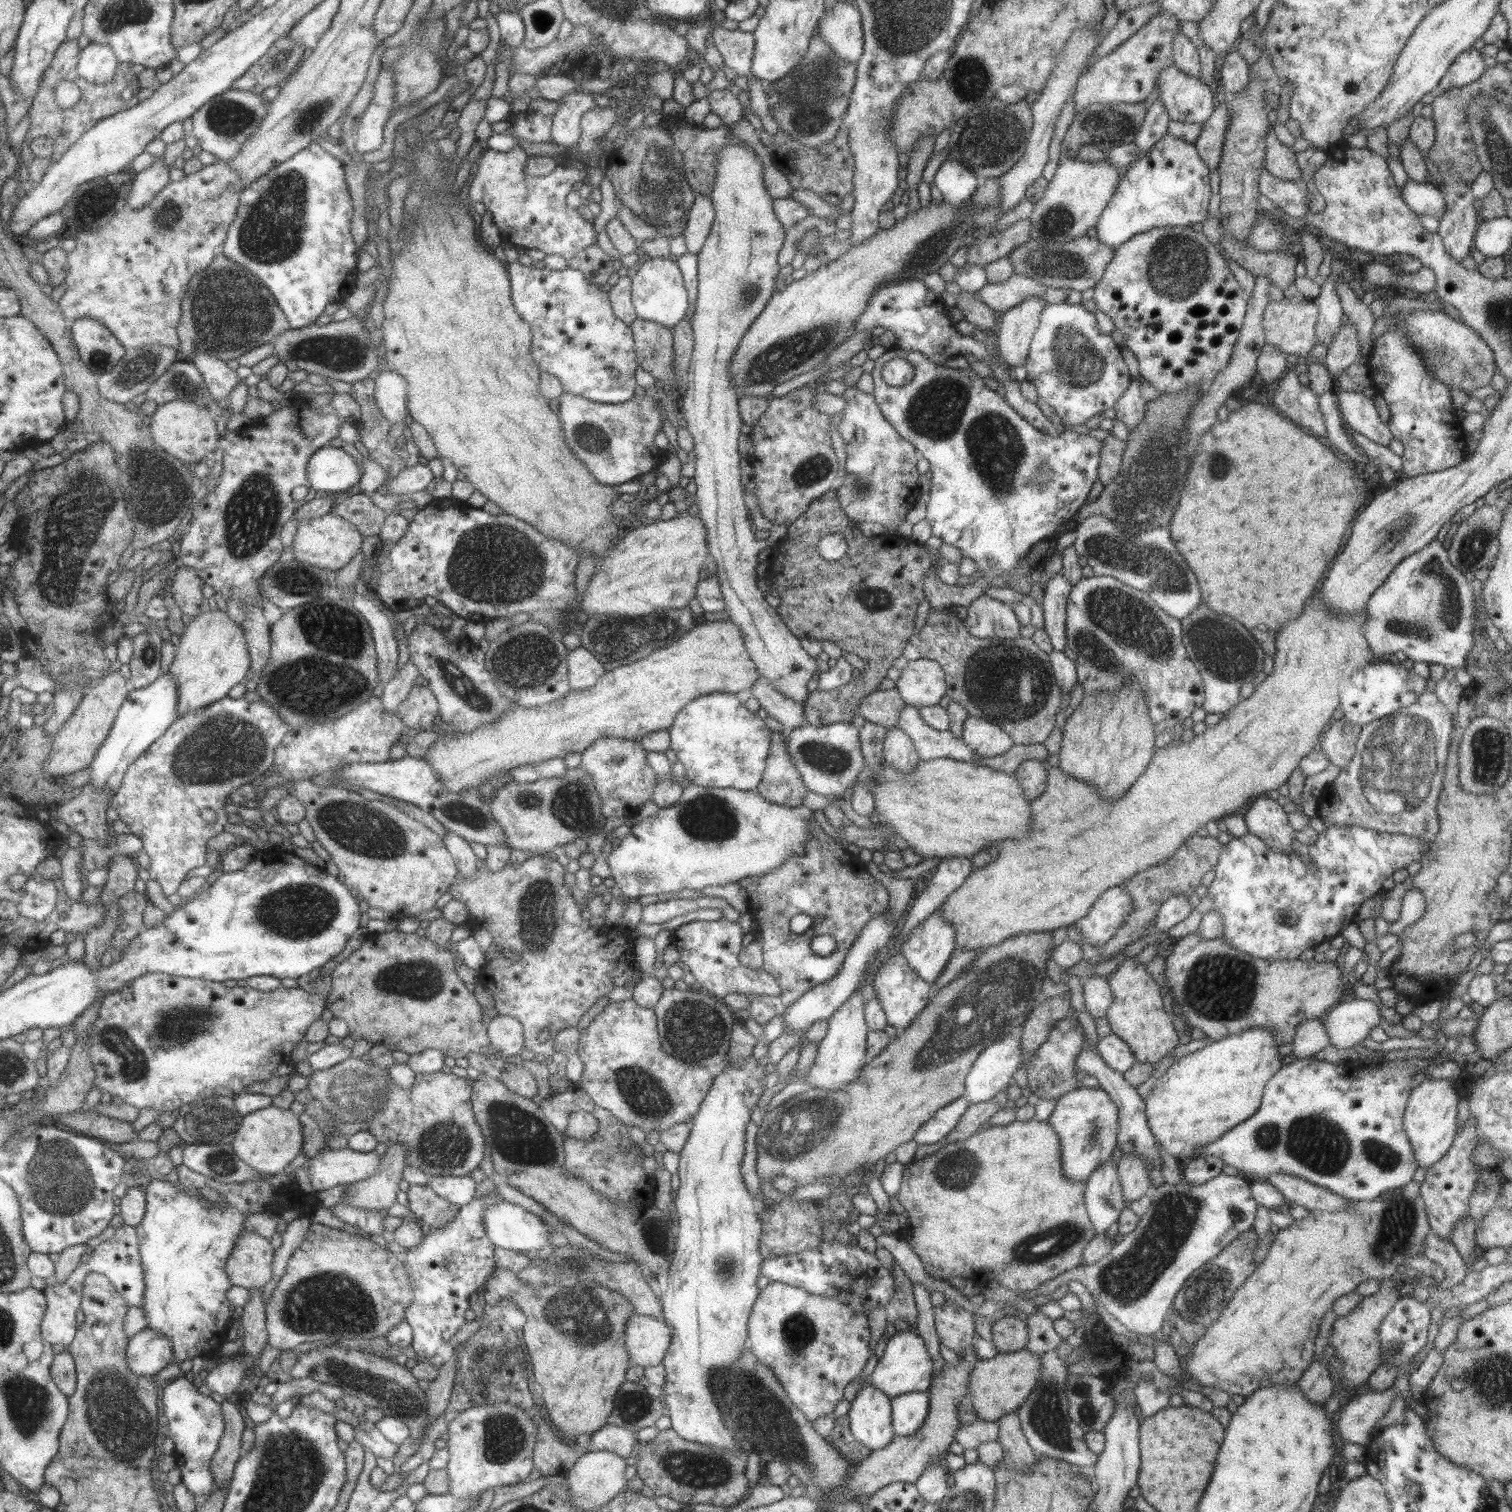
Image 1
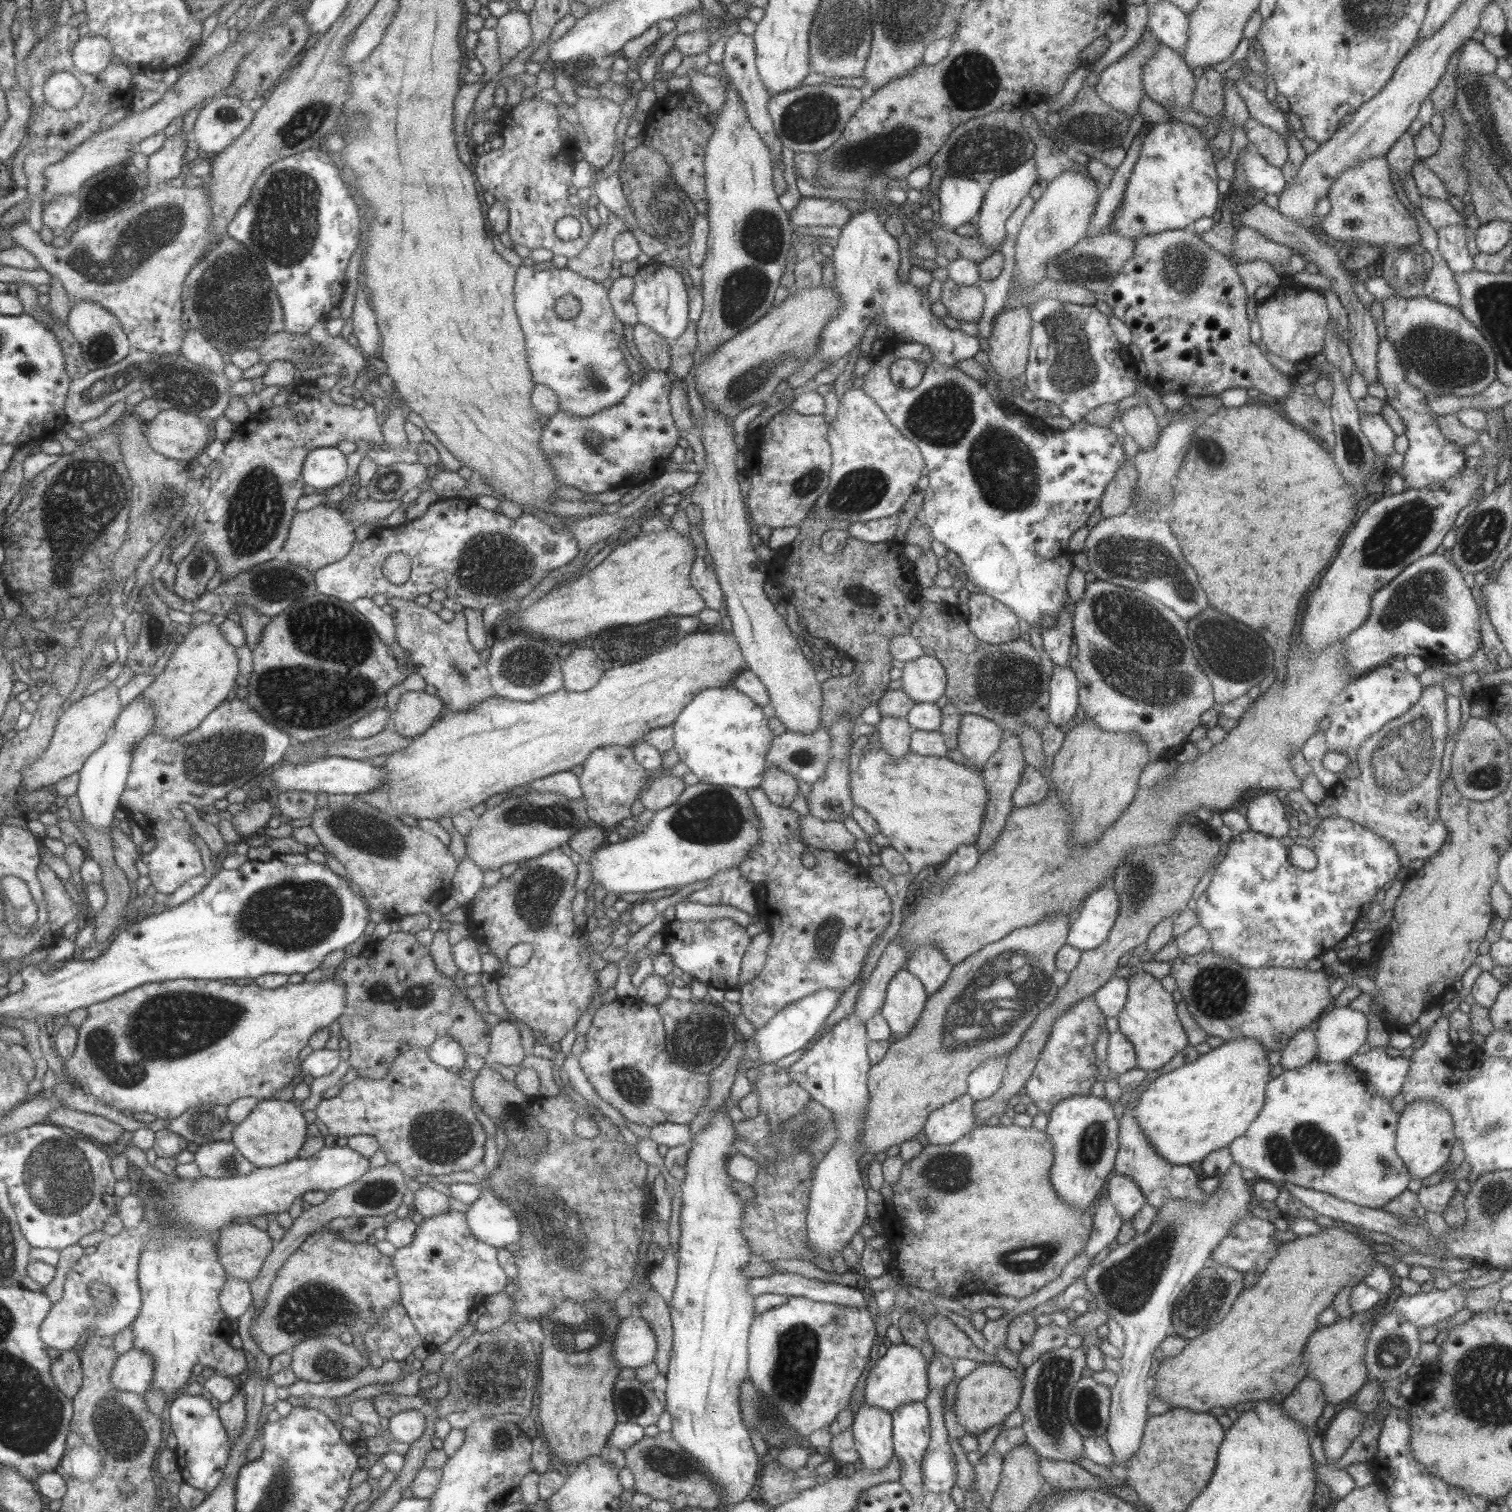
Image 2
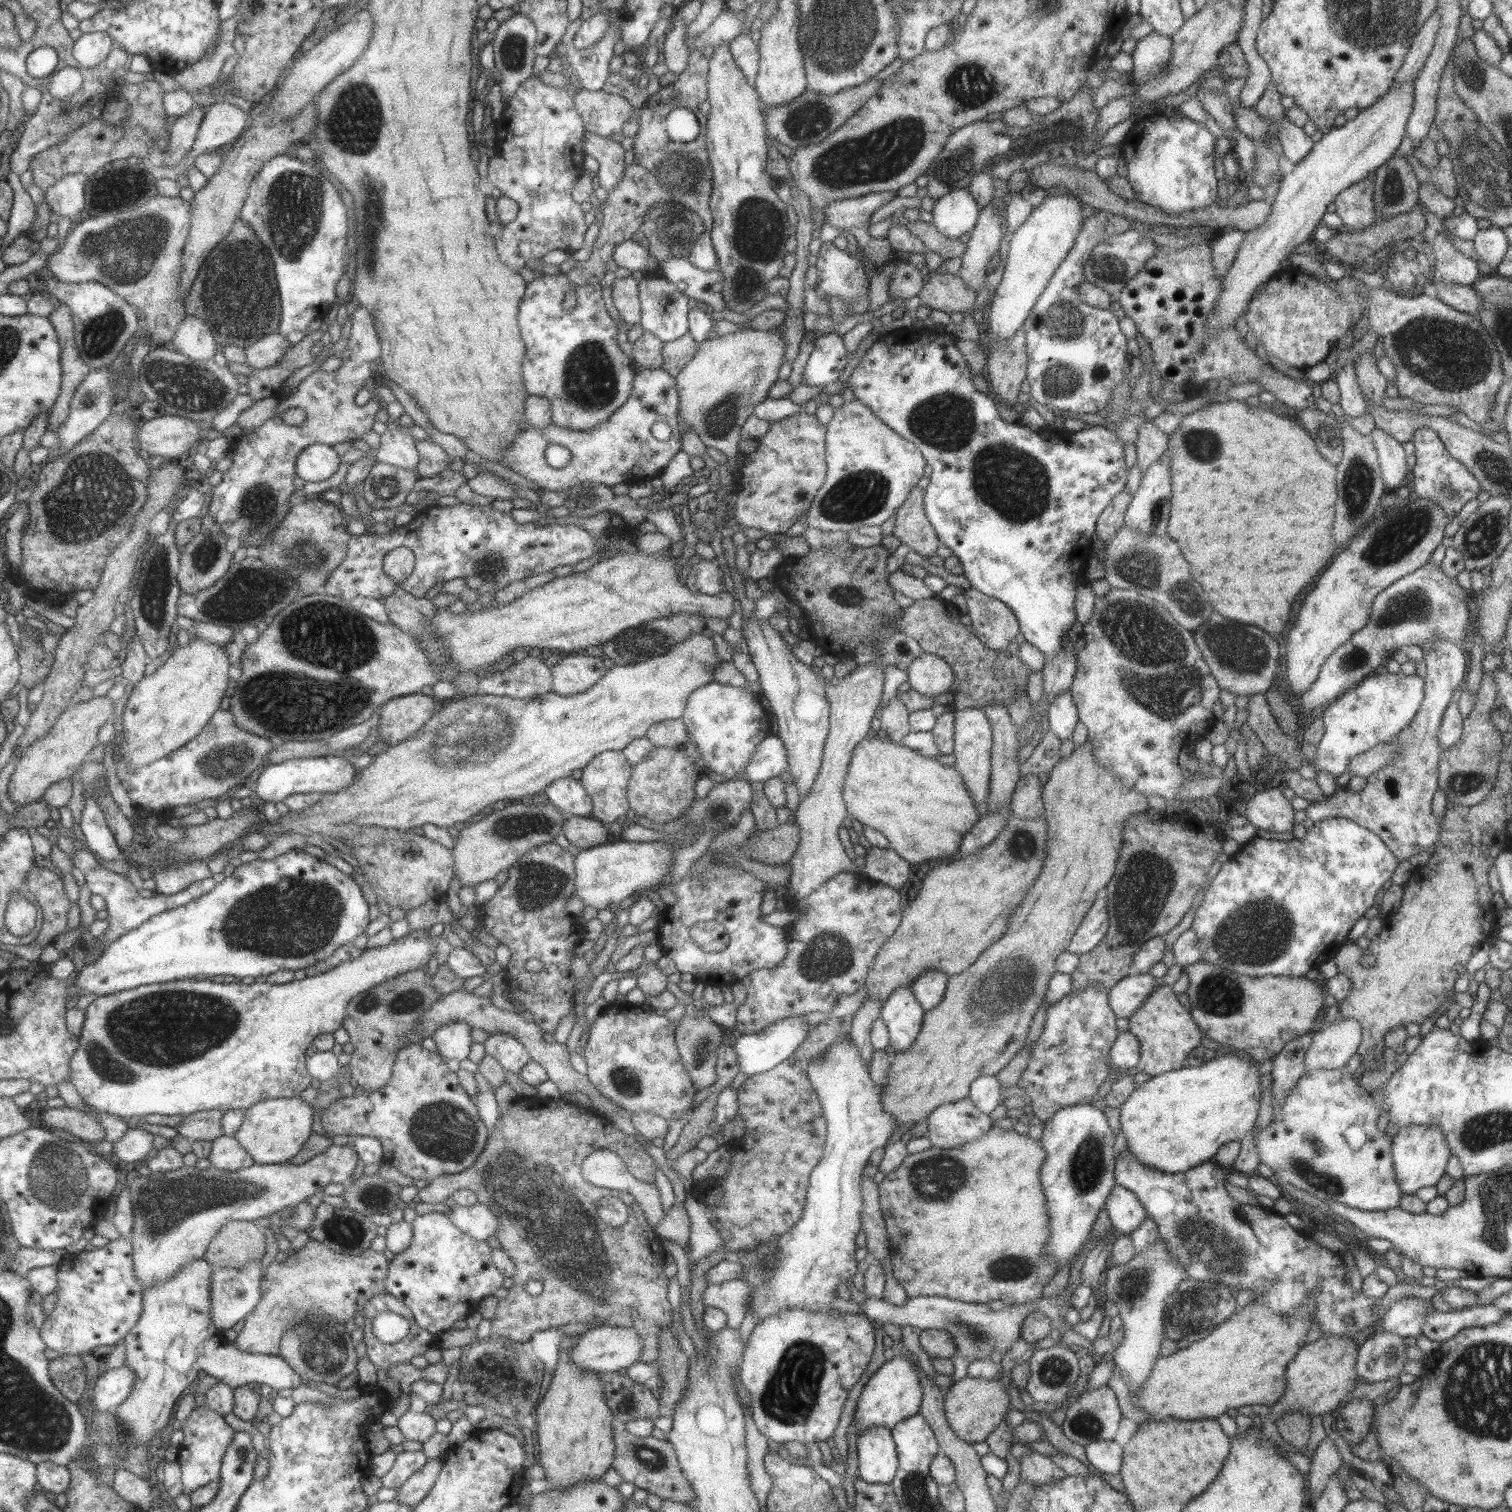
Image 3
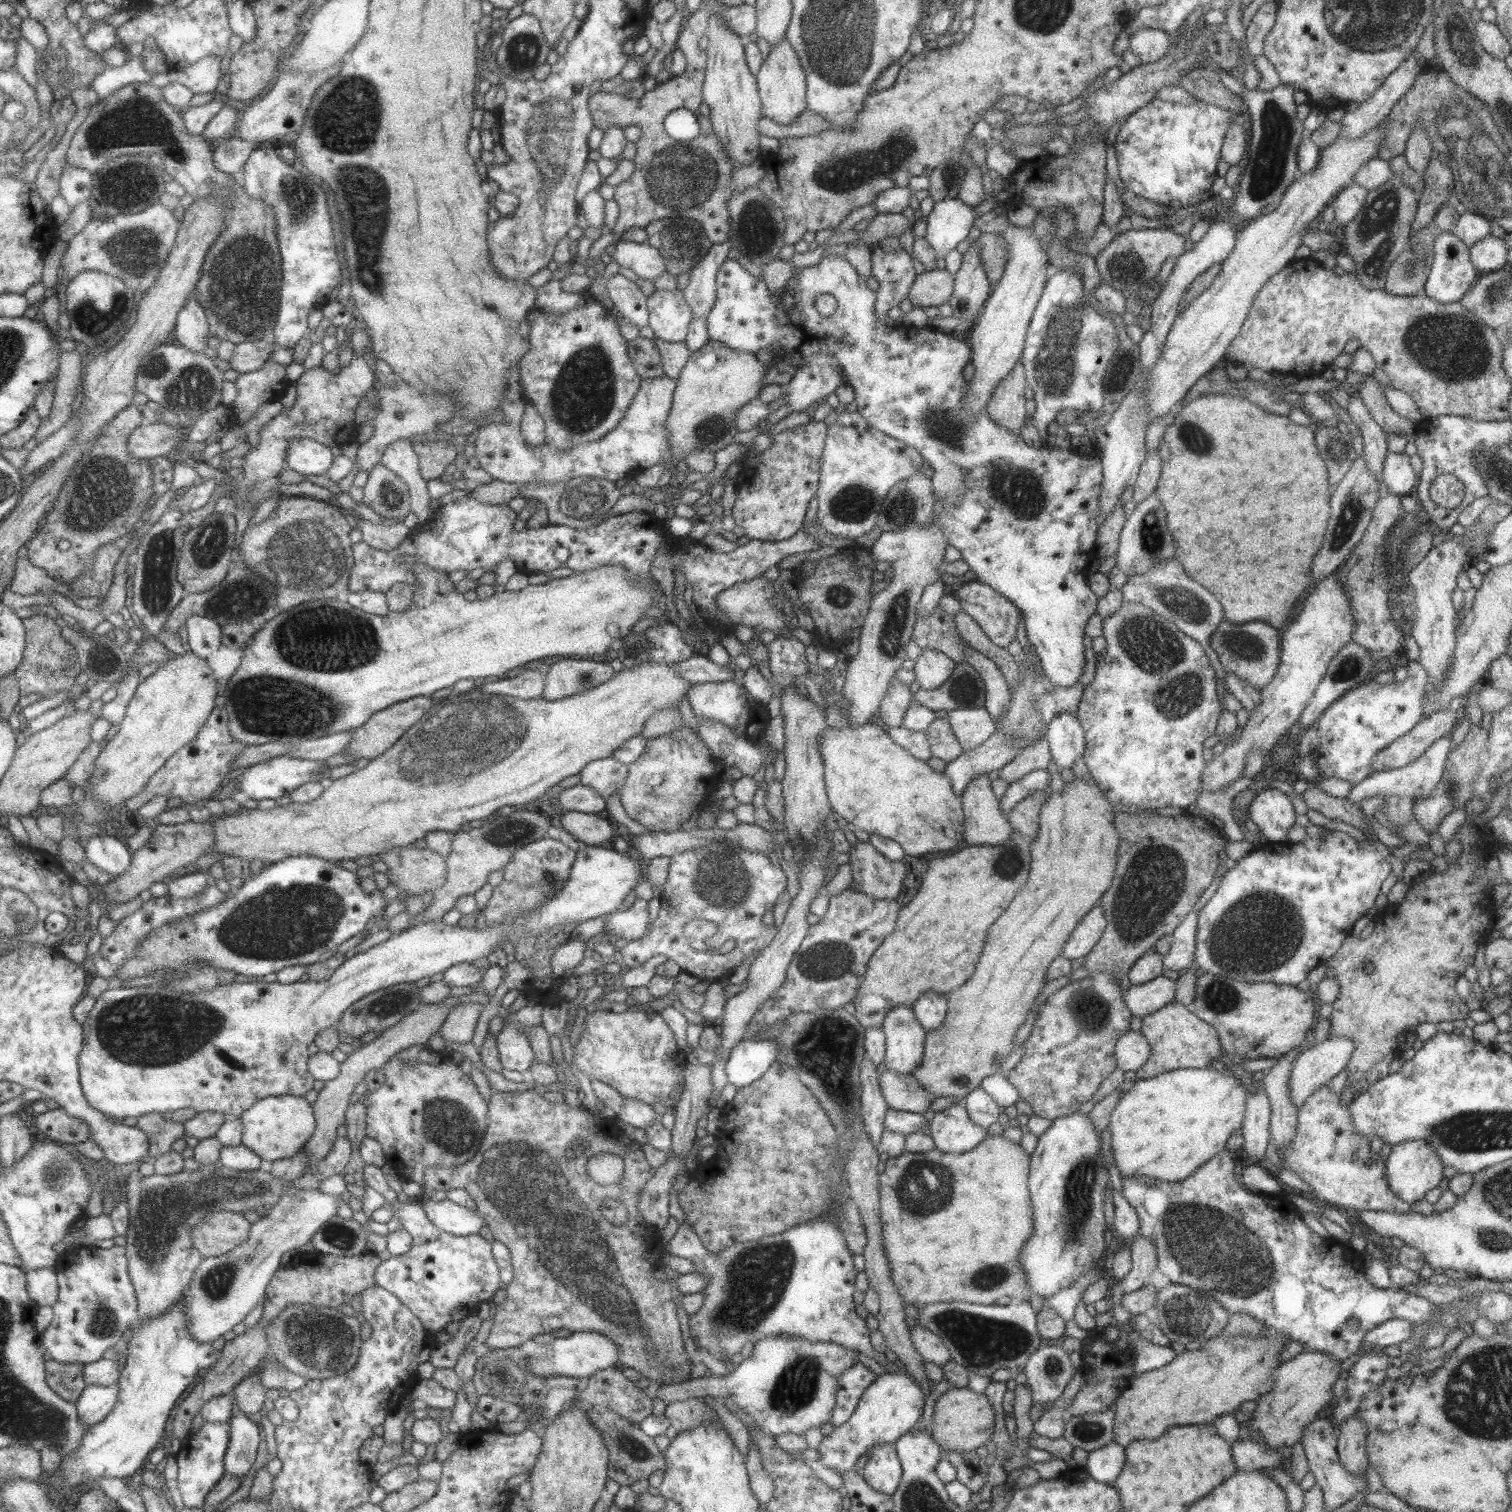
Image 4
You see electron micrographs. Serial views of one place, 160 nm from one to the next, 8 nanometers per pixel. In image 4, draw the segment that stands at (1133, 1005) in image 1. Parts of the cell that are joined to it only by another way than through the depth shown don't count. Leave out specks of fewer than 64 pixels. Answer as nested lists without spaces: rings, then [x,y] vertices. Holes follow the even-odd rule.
[[[1169,1000],[1152,1013],[1141,1017],[1141,1035],[1150,1046],[1147,1060],[1136,1070],[1136,1080],[1151,1078],[1158,1074],[1182,1068],[1205,1068],[1213,1058],[1220,1058],[1217,1032],[1209,1024],[1199,1020],[1190,1007]]]

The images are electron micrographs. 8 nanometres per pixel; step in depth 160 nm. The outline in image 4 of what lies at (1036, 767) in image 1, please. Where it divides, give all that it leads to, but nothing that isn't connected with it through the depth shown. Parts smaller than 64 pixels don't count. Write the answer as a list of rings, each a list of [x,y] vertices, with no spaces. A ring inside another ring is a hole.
[[[1035,790],[1021,802],[1017,802],[1007,815],[1011,828],[1024,835],[1035,837],[1038,834],[1039,812],[1046,800],[1047,796],[1043,791]]]

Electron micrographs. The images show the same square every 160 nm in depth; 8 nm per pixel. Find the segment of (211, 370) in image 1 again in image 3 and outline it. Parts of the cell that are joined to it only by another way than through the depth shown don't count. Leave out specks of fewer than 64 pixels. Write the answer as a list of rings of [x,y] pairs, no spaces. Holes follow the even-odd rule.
[[[188,315],[175,335],[173,346],[181,355],[195,361],[212,360],[217,353],[211,328],[201,318]]]

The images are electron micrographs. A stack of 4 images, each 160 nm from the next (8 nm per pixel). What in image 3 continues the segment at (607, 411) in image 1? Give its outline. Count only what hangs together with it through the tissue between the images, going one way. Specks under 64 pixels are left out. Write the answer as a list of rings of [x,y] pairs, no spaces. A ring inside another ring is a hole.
[[[661,367],[656,369],[640,368],[639,372],[634,376],[632,389],[628,397],[625,403],[611,414],[610,418],[607,418],[605,422],[597,423],[587,430],[576,431],[553,424],[543,429],[526,428],[525,430],[520,430],[514,442],[506,450],[500,452],[499,464],[503,464],[513,472],[521,474],[527,480],[536,482],[539,488],[550,491],[565,491],[575,484],[582,484],[582,482],[593,482],[594,484],[603,484],[609,487],[620,482],[630,484],[647,482],[652,477],[657,476],[664,466],[667,466],[667,463],[676,452],[681,451],[676,380]],[[659,421],[668,424],[671,428],[670,439],[663,442],[655,439],[650,431],[651,424]],[[549,444],[558,444],[569,449],[571,460],[567,466],[562,466],[561,468],[547,466],[547,462],[543,458],[543,448]]]

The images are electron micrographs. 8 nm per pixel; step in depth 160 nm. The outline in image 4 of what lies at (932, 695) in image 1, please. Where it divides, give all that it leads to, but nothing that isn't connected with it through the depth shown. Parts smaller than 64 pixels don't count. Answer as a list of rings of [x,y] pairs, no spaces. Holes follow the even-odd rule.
[[[922,649],[921,654],[914,661],[914,680],[919,689],[935,690],[945,682],[953,672],[955,663],[942,652]]]

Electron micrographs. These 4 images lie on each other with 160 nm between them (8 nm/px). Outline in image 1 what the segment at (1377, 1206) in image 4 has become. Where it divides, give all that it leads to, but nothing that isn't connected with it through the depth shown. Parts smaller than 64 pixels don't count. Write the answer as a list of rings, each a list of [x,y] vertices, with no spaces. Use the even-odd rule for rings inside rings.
[[[1305,1057],[1302,1059],[1295,1058],[1286,1065],[1281,1065],[1281,1068],[1271,1075],[1271,1078],[1265,1085],[1263,1096],[1258,1106],[1258,1109],[1246,1121],[1240,1122],[1238,1125],[1232,1126],[1228,1131],[1225,1131],[1219,1138],[1213,1142],[1200,1146],[1193,1154],[1193,1157],[1203,1155],[1212,1155],[1220,1158],[1223,1164],[1231,1165],[1238,1171],[1253,1176],[1254,1179],[1262,1180],[1268,1174],[1285,1173],[1299,1178],[1304,1178],[1317,1186],[1330,1190],[1333,1194],[1340,1197],[1353,1199],[1354,1201],[1372,1201],[1379,1194],[1386,1190],[1393,1190],[1405,1186],[1407,1182],[1413,1178],[1413,1172],[1417,1170],[1418,1164],[1415,1157],[1411,1156],[1410,1142],[1403,1130],[1402,1120],[1403,1113],[1408,1101],[1408,1094],[1411,1089],[1412,1076],[1418,1073],[1418,1070],[1410,1063],[1410,1058],[1392,1060],[1387,1068],[1379,1067],[1371,1070],[1367,1069],[1365,1064],[1361,1062],[1347,1062],[1343,1065],[1329,1063],[1323,1060],[1317,1060],[1313,1057]]]

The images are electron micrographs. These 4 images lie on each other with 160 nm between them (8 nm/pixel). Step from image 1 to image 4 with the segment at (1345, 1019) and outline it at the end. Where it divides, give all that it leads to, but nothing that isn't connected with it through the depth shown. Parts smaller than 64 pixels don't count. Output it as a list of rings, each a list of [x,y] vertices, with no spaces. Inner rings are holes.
[[[1329,1036],[1300,1052],[1293,1061],[1288,1082],[1296,1108],[1303,1104],[1316,1086],[1329,1082],[1330,1078],[1345,1069],[1353,1051],[1353,1039]]]

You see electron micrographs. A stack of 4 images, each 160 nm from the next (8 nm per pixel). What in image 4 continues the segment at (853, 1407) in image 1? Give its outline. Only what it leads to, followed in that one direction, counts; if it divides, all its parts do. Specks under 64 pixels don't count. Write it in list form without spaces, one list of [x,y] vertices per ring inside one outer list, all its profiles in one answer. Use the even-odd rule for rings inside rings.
[[[875,1443],[869,1449],[861,1475],[873,1490],[890,1497],[901,1478],[901,1465],[894,1445]]]

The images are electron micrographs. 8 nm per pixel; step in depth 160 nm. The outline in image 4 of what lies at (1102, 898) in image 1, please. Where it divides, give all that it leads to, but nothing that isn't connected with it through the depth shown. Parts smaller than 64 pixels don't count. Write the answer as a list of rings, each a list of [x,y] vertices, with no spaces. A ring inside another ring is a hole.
[[[1095,905],[1072,930],[1061,949],[1061,956],[1071,960],[1081,960],[1095,946],[1106,927],[1102,908]]]

